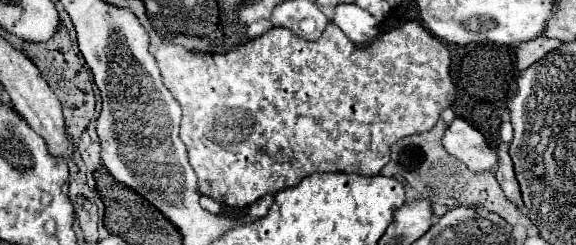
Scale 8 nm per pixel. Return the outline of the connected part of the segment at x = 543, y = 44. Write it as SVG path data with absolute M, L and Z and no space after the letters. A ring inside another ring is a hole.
M544 35L520 43L516 47L516 67L518 67L518 71L530 67L532 63L536 63L546 53L550 53L552 49L558 49L558 47L560 47L560 41L558 39L548 39Z

